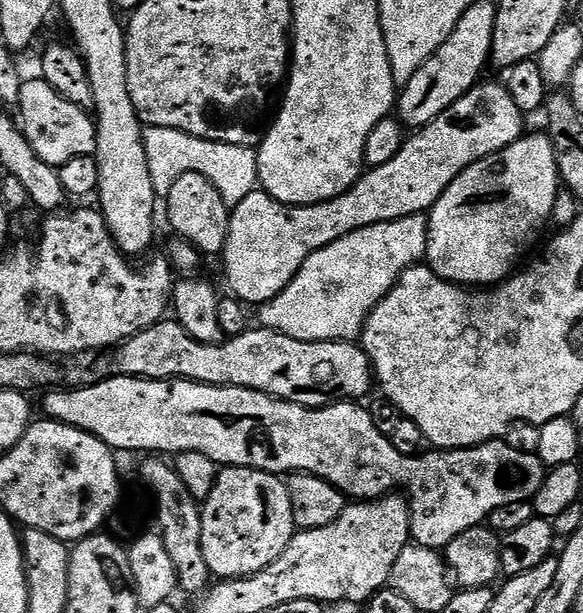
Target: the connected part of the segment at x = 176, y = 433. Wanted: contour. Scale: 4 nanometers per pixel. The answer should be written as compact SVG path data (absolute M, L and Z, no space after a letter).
M105 377L103 379L93 380L91 383L85 384L83 387L60 387L52 393L44 401L44 409L49 418L53 421L60 421L64 425L72 425L75 429L86 431L90 435L94 435L98 439L102 439L102 443L106 443L109 449L113 451L121 451L120 449L129 449L132 453L144 453L143 455L175 455L177 453L185 453L186 451L198 451L202 455L210 455L210 459L216 461L220 467L235 467L237 469L260 469L264 473L275 473L277 475L291 475L294 473L309 473L315 477L326 479L330 484L339 489L348 499L359 499L362 501L370 501L389 496L393 491L404 491L400 489L408 489L406 492L407 500L410 502L410 512L412 515L412 537L415 544L421 545L423 548L430 548L437 551L447 550L448 544L454 539L458 539L458 535L462 535L466 531L483 526L485 522L491 518L492 512L498 507L502 507L506 503L522 503L523 501L532 501L538 495L538 491L544 482L544 474L546 466L544 466L540 458L535 452L524 449L515 449L512 445L507 445L507 440L497 439L487 441L484 445L475 445L472 449L445 449L443 451L428 451L423 455L408 456L400 454L395 450L394 443L390 437L382 435L382 431L378 431L378 427L374 427L374 419L371 412L367 408L363 409L363 404L353 403L350 401L338 401L334 405L327 405L321 409L307 409L301 405L295 405L289 401L280 401L277 397L271 397L265 393L259 393L253 389L235 389L229 385L203 385L197 381L149 381L146 377Z

